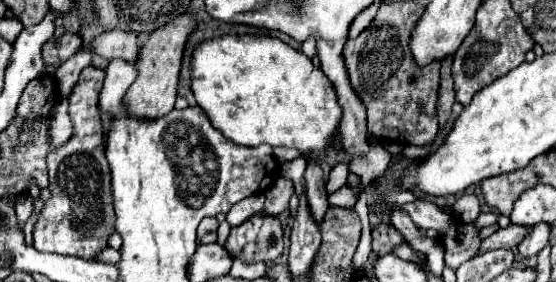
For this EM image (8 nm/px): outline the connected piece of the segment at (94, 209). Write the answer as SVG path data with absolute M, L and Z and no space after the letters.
M86 66L78 84L70 94L68 116L72 120L72 138L48 152L48 174L52 198L44 204L42 214L34 226L34 248L38 252L54 252L62 256L78 256L96 260L96 256L108 248L108 238L114 234L114 206L110 166L104 156L104 130L98 112L98 92L102 88L104 72L94 66Z

